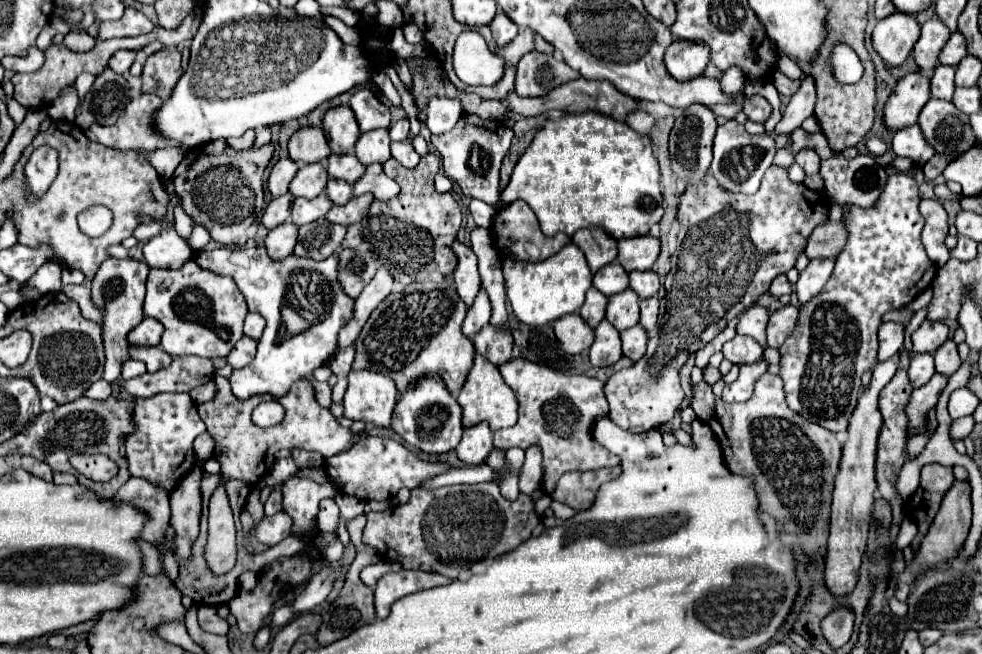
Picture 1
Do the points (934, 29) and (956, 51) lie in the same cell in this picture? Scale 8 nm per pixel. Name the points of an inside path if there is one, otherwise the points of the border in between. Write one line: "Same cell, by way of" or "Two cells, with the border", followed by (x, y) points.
Two cells, with the border (940, 63), (938, 61), (939, 54), (941, 53), (943, 46), (945, 46), (945, 44), (949, 41), (949, 38), (951, 37), (952, 33)

